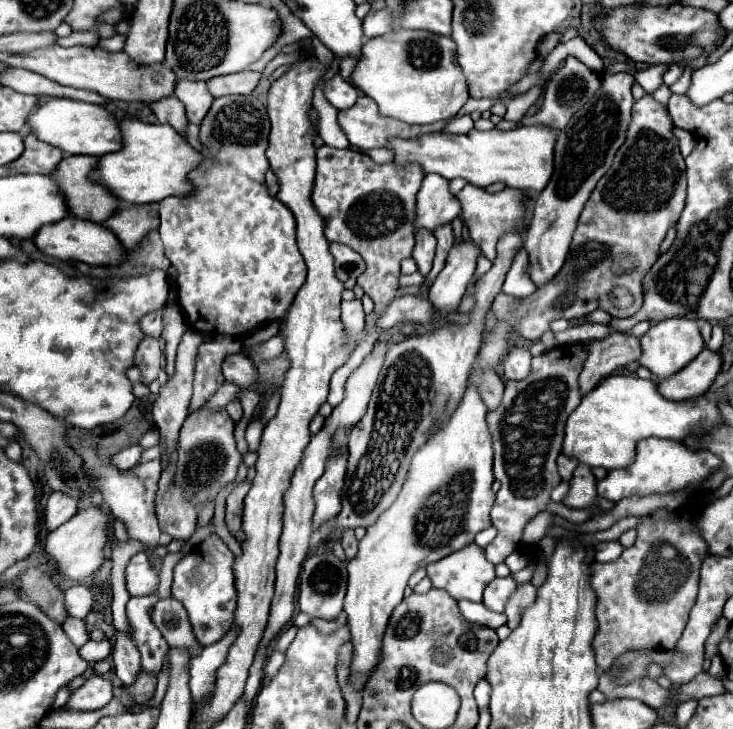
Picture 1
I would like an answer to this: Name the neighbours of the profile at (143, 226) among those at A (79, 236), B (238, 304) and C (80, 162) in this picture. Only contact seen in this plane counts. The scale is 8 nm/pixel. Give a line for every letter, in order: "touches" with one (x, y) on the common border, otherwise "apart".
A: touches (115, 235)
B: touches (158, 215)
C: touches (109, 216)

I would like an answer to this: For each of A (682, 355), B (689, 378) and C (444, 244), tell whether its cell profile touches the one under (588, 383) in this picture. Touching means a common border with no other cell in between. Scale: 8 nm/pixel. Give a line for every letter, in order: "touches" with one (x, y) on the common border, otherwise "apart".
A: touches (640, 348)
B: apart
C: apart

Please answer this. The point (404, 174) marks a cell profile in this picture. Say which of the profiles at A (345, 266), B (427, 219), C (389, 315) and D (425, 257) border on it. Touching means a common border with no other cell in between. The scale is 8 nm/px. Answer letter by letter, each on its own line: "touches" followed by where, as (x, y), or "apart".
A: touches (355, 251)
B: touches (415, 204)
C: touches (383, 310)
D: touches (414, 244)

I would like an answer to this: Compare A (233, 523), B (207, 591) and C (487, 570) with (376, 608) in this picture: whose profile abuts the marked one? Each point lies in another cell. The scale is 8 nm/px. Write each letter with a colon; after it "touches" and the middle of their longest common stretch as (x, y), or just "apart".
A: apart
B: apart
C: touches (449, 554)

